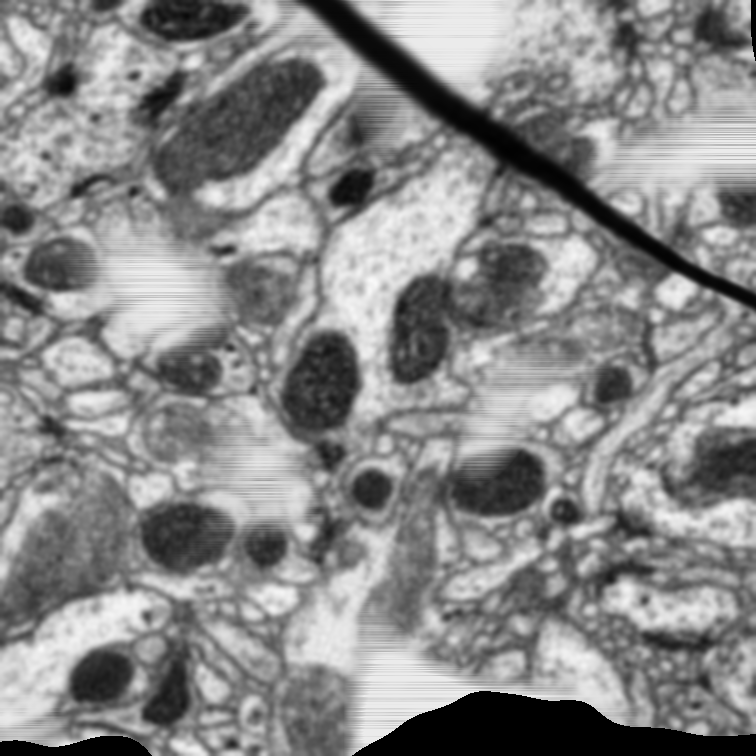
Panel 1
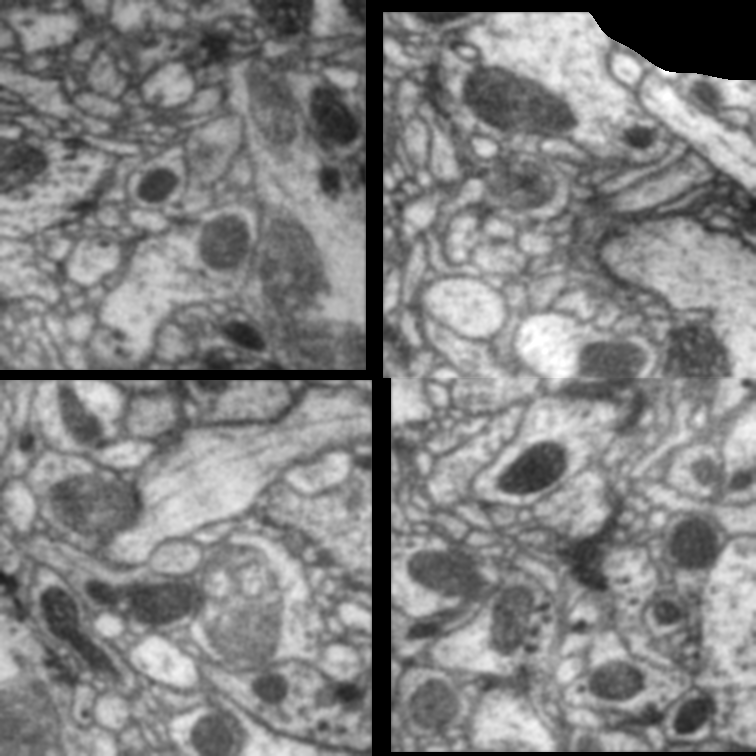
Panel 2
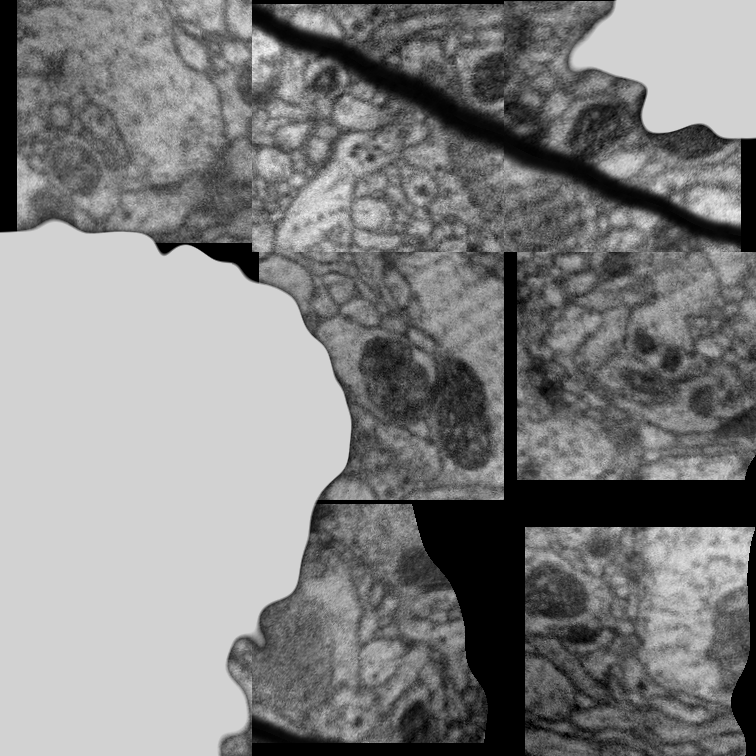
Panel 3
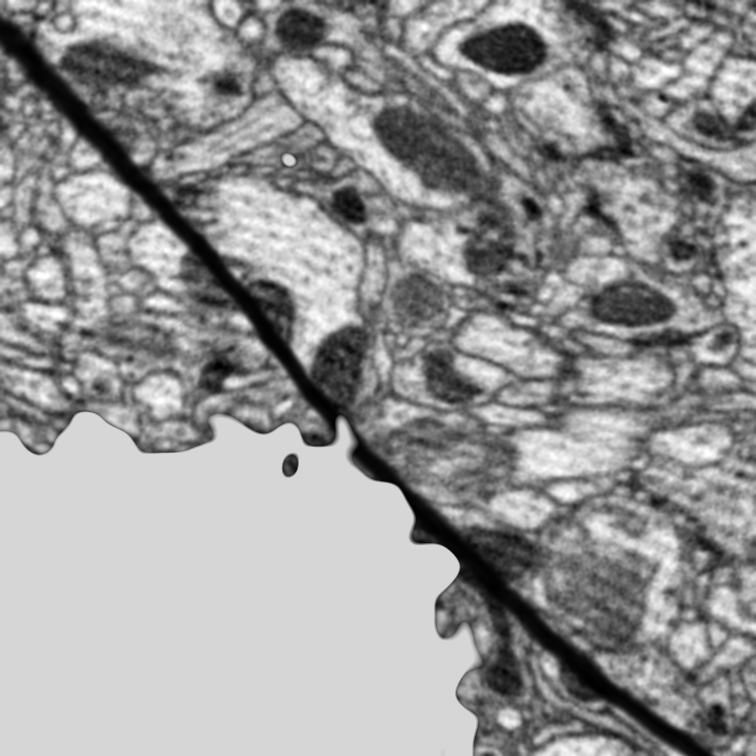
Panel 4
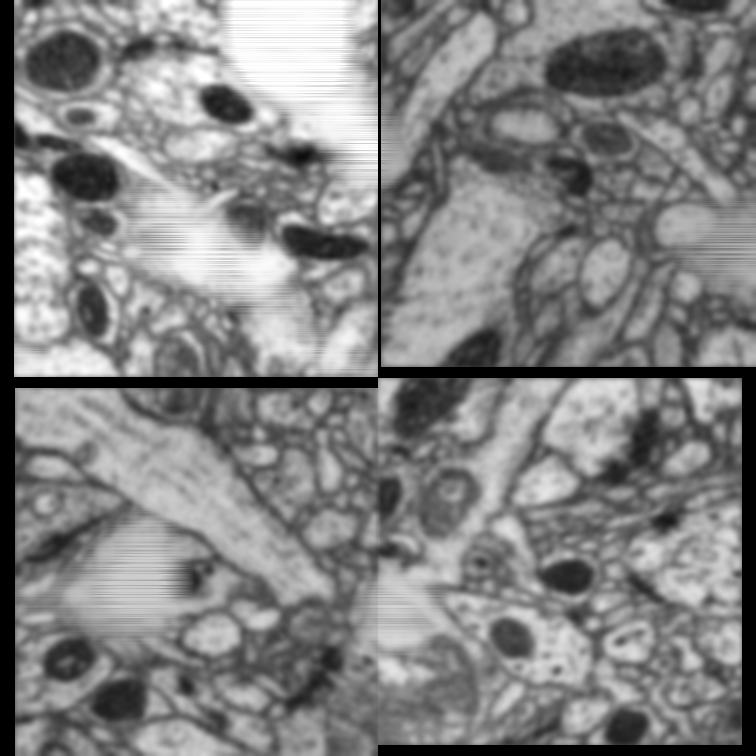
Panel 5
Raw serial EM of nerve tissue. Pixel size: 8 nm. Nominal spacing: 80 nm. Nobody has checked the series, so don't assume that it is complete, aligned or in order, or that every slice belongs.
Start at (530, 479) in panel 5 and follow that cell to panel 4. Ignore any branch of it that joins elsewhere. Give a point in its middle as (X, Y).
(163, 396)

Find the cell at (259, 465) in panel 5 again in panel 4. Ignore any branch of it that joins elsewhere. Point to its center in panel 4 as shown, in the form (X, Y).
(508, 416)

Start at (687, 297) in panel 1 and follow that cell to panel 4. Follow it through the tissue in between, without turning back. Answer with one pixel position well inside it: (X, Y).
(47, 274)

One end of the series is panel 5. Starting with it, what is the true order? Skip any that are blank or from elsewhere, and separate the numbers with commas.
5, 2, 4, 3, 1

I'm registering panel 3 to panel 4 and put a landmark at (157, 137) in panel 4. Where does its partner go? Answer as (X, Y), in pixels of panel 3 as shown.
(119, 174)

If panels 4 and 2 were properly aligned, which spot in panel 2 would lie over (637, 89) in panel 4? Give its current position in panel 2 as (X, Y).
(650, 455)

